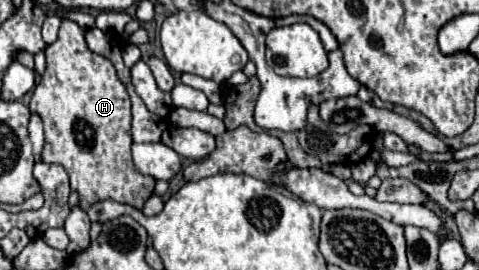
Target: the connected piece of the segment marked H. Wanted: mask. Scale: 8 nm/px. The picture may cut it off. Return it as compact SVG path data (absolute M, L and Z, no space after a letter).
M64 19L60 25L58 39L46 47L46 71L40 79L40 83L34 87L32 99L30 99L30 111L38 113L44 121L44 133L46 133L46 143L42 151L42 161L44 163L58 163L66 169L70 177L70 187L80 195L80 207L86 211L90 205L98 201L120 201L128 203L136 209L142 209L146 199L154 191L154 177L142 175L136 171L132 157L130 157L130 97L126 87L116 75L114 65L104 59L102 55L96 55L88 49L84 41L84 29L70 21Z

